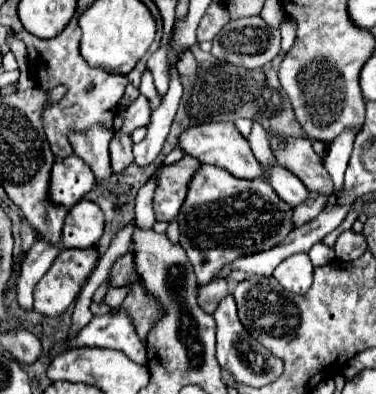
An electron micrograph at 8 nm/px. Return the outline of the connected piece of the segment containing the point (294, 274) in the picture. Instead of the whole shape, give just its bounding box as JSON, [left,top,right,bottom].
[273,254,313,294]

